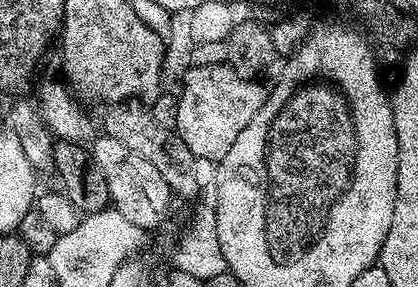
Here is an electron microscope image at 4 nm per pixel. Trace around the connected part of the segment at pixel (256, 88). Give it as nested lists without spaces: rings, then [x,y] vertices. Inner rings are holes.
[[[225,64],[212,67],[195,67],[193,74],[184,82],[184,91],[180,94],[180,103],[176,106],[174,130],[193,159],[205,158],[209,164],[215,164],[230,152],[238,132],[254,120],[254,116],[264,104],[266,90],[259,81],[243,78]]]

